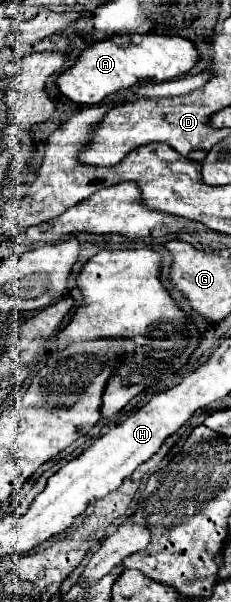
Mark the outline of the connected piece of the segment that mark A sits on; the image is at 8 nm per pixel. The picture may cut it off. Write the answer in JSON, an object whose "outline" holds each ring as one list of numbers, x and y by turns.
{"outline":[[125,34,89,46,79,60,57,78,59,90,71,102,99,104,105,96,133,88,141,82,165,82,187,74,199,62,197,46,181,36]]}

